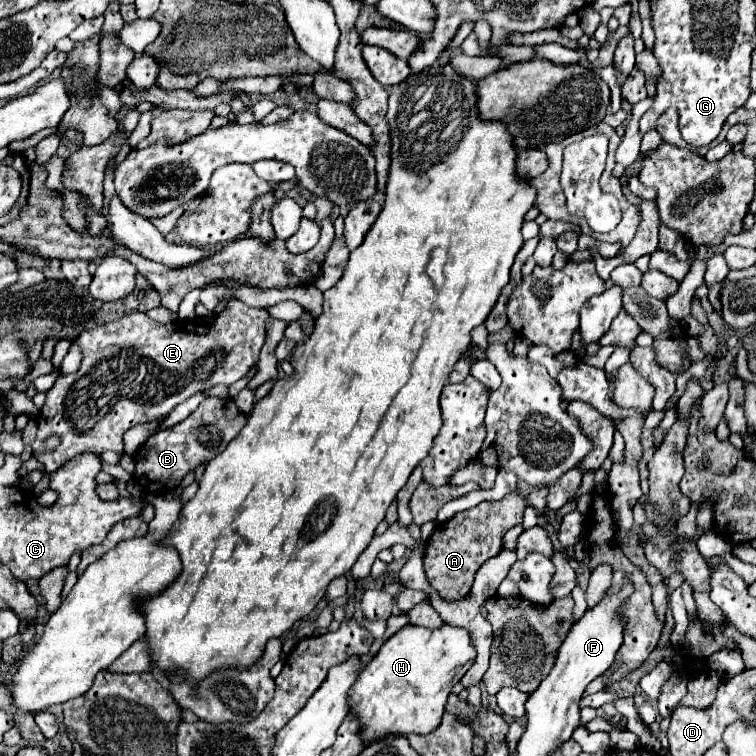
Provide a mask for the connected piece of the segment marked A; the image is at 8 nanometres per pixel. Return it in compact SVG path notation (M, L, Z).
M515 490L507 494L503 500L481 502L475 508L459 512L451 520L439 524L427 542L427 552L423 558L427 582L431 584L431 588L435 588L439 596L447 602L467 596L479 566L485 560L499 554L503 546L501 536L515 524L521 524L525 506L527 506L527 500L523 500Z

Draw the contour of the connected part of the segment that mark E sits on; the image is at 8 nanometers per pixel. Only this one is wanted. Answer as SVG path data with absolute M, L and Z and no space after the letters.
M231 298L211 324L193 320L159 324L135 312L117 322L81 332L75 344L83 352L83 362L75 374L59 374L53 388L45 392L45 404L37 414L39 432L33 452L51 434L57 434L61 444L37 460L51 474L87 450L95 454L105 450L123 454L123 434L129 428L157 420L177 404L217 384L229 386L243 378L257 364L268 318L271 316L267 310L249 308Z

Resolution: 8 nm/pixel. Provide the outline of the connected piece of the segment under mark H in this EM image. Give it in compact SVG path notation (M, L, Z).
M447 622L435 630L407 624L395 632L349 690L351 712L357 714L363 726L363 742L387 734L409 736L411 732L427 734L435 730L445 712L447 696L475 664L475 656L469 632Z

